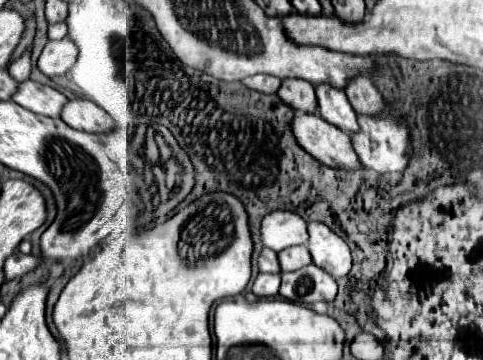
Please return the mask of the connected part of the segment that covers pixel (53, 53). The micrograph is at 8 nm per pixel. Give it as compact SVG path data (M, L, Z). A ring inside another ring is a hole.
M69 39L49 41L37 61L37 67L47 77L65 75L73 67L75 59L77 59L77 47L69 43Z

